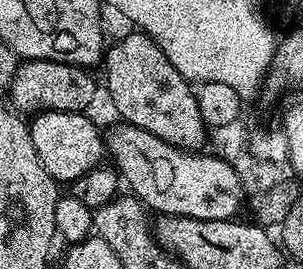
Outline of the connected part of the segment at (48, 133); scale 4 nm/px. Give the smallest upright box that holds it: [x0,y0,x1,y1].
[30,111,105,185]

